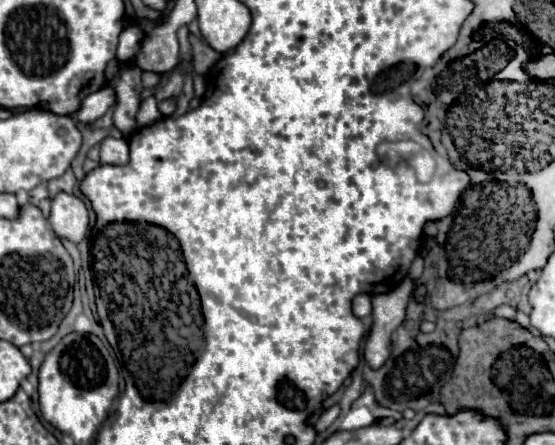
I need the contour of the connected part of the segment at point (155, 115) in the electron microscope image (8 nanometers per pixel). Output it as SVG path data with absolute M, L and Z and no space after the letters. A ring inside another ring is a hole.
M150 96L150 98L146 98L146 100L142 100L142 104L140 104L140 110L138 110L138 114L136 114L136 122L138 122L138 128L142 128L142 126L148 126L148 124L152 124L152 122L156 122L160 118L160 110L156 108L156 100Z

